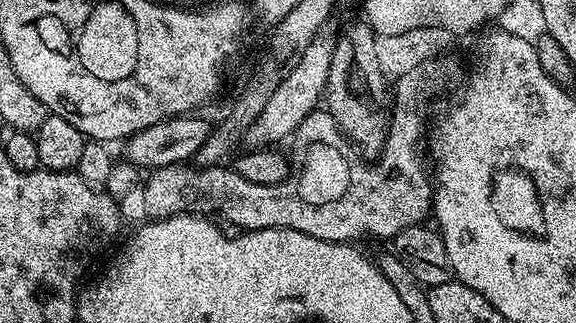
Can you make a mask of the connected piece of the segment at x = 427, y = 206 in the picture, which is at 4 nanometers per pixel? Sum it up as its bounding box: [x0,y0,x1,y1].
[141,109,433,244]

